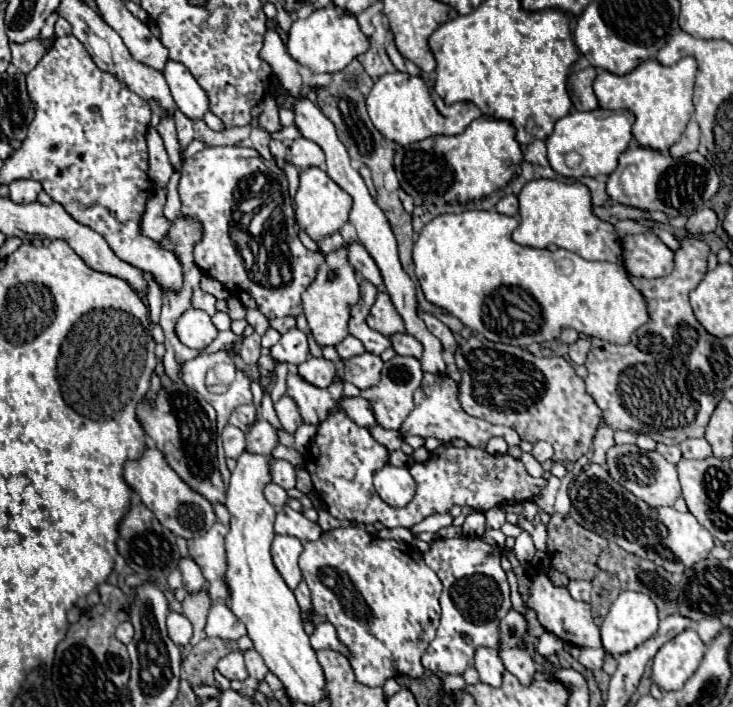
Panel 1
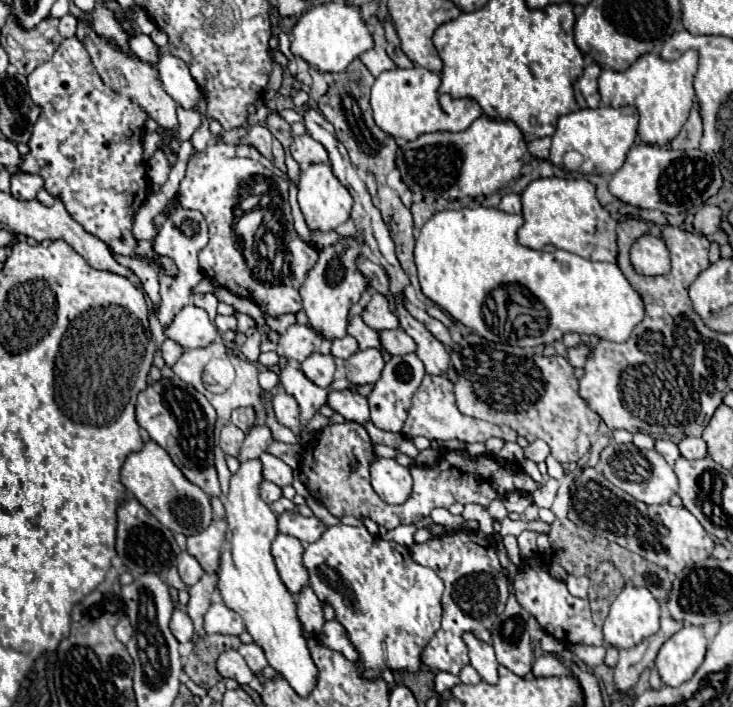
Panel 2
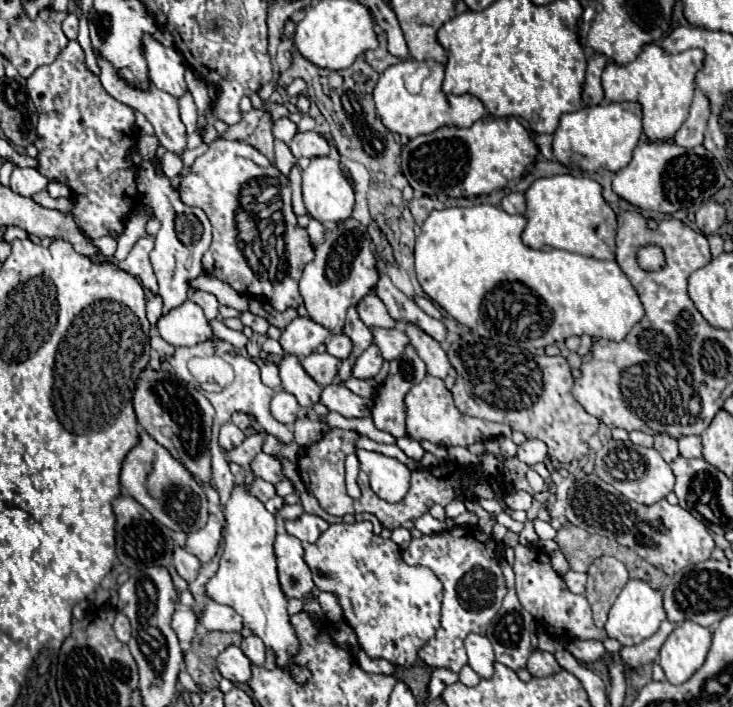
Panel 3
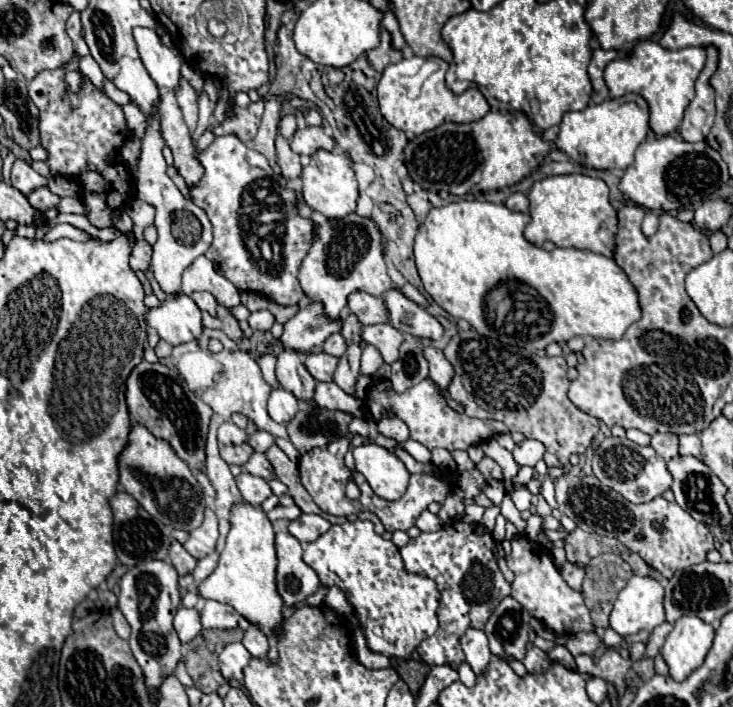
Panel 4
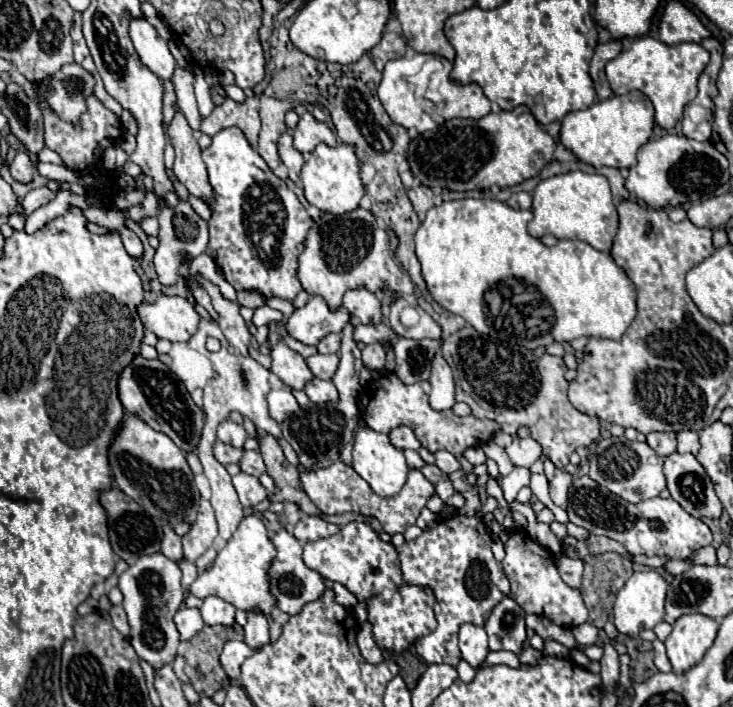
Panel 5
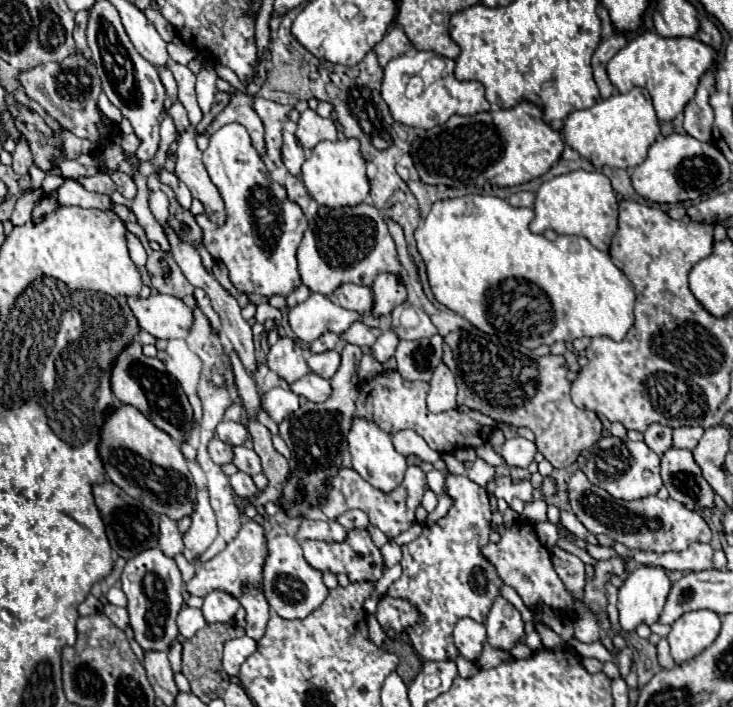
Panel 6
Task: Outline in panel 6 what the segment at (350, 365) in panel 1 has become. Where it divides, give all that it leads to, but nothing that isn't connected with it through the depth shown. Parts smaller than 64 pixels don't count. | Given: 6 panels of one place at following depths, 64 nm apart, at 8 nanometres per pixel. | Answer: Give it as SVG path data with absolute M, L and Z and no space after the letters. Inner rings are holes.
M388 330L388 332L382 332L382 336L370 346L370 350L372 350L372 356L380 364L384 364L390 356L394 356L396 346L398 346L398 336L392 330Z

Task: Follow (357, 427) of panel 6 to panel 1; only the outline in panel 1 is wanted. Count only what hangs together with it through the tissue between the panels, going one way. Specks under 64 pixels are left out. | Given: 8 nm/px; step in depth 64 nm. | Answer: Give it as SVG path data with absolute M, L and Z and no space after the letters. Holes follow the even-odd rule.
M384 466L380 472L376 472L374 486L380 498L394 508L404 508L416 494L416 482L408 468Z

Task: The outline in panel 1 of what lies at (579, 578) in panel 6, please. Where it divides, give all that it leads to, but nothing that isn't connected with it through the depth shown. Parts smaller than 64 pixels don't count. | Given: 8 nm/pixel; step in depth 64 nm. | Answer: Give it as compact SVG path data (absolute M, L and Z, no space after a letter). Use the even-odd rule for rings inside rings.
M572 580L572 582L568 584L568 590L570 590L570 594L572 594L574 600L588 602L588 600L590 600L592 584L590 584L590 582L584 582L584 580Z

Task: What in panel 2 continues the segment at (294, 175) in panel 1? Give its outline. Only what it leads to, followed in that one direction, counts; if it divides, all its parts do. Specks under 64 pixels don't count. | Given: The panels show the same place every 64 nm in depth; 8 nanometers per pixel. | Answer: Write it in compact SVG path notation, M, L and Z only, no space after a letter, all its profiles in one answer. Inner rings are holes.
M290 184L289 190L289 204L291 206L294 228L302 240L306 243L310 243L310 230L304 220L303 214L300 210L298 201L297 201L298 186L296 184Z

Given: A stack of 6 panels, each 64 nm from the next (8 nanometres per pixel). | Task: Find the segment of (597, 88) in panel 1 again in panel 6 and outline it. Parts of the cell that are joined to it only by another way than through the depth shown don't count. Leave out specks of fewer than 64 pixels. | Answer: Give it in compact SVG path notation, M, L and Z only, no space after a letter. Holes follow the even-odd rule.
M642 32L608 62L606 72L618 92L630 92L634 86L646 88L652 96L658 120L672 122L694 98L696 86L712 62L714 50L698 38L662 38L654 32Z

